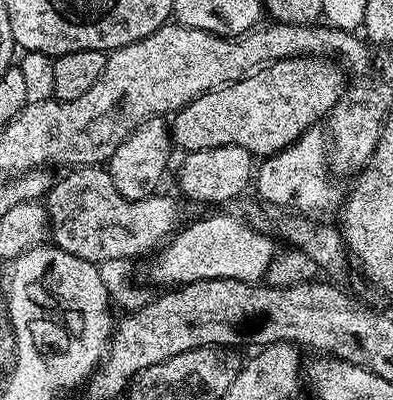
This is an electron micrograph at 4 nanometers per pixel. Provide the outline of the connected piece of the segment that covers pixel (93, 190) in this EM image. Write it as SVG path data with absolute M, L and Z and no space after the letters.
M76 167L66 174L54 181L46 194L46 210L54 245L80 259L94 264L123 258L136 259L135 256L147 249L162 245L182 221L176 200L163 195L163 192L137 201L121 196L106 167Z

